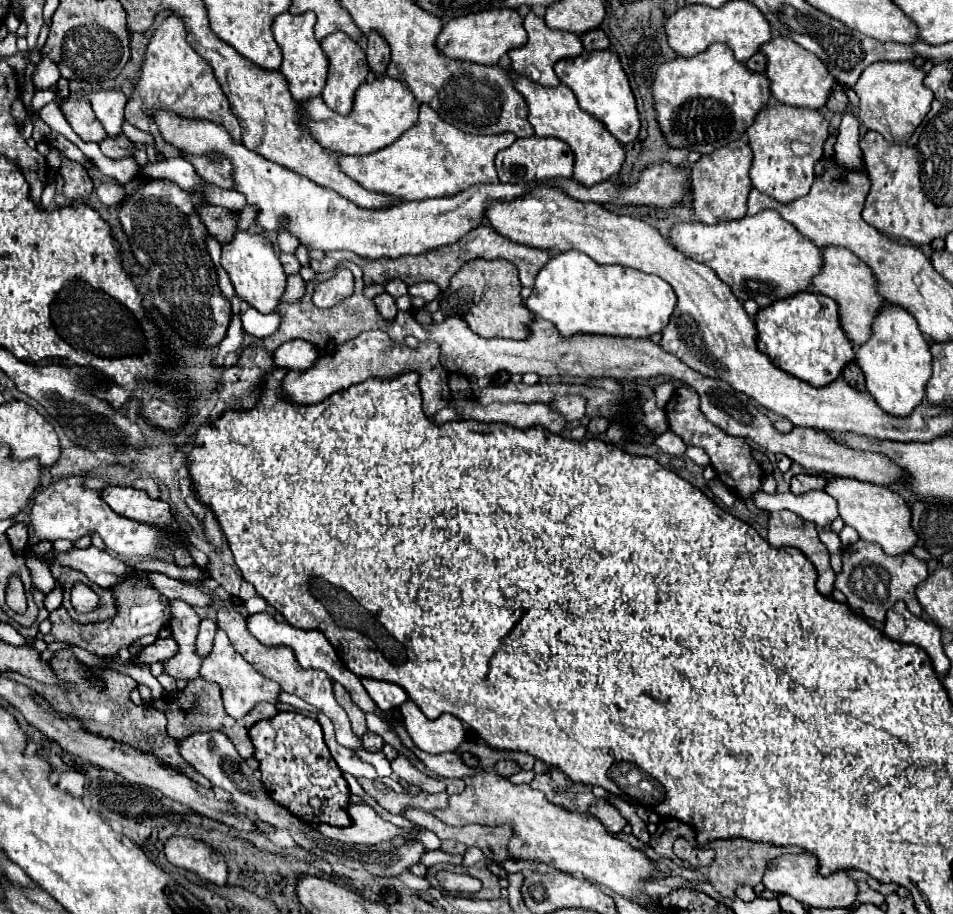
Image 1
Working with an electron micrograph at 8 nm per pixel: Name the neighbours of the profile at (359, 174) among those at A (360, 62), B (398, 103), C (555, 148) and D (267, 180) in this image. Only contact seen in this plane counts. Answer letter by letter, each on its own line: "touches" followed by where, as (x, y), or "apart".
A: apart
B: touches (391, 142)
C: touches (494, 160)
D: touches (450, 195)

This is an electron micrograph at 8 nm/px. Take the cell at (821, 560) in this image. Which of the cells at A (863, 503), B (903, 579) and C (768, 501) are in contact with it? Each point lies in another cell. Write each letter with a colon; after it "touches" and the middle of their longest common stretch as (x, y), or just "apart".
A: apart
B: touches (834, 580)
C: touches (796, 514)

